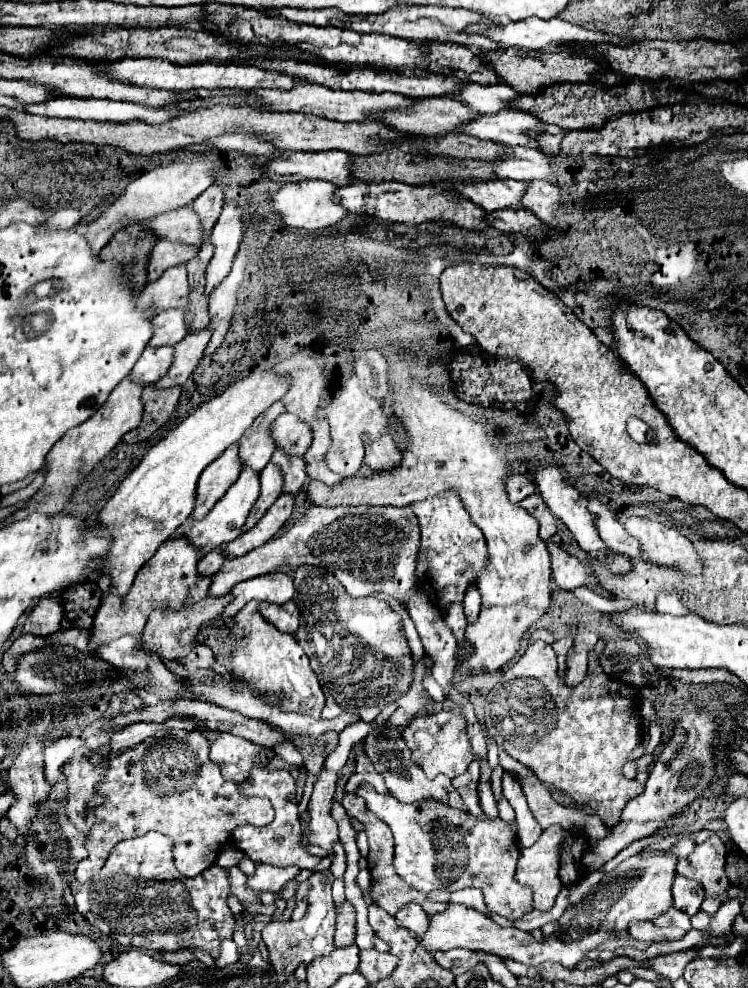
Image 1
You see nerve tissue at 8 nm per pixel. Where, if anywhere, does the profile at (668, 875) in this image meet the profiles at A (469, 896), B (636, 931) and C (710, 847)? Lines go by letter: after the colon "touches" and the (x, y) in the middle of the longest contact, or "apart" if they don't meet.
A: touches (464, 905)
B: touches (637, 920)
C: touches (676, 866)

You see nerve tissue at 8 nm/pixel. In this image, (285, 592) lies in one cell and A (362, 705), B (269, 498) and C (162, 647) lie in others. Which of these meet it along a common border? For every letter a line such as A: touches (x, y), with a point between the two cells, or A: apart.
A: touches (293, 586)
B: apart
C: touches (226, 605)

